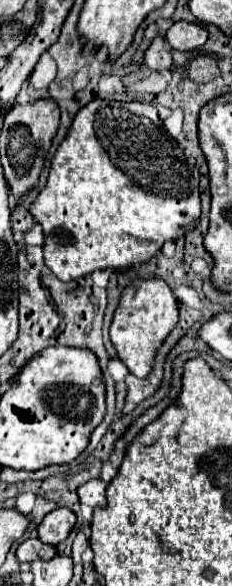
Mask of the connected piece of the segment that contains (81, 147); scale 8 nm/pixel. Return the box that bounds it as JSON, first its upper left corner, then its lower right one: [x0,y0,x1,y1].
[29,98,201,282]

